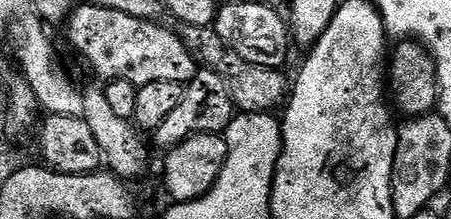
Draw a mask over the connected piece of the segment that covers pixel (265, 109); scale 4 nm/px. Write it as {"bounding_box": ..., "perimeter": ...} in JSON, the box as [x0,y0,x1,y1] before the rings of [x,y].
{"bounding_box":[177,25,289,113],"perimeter":[[[180,25],[177,33],[182,38],[185,48],[189,48],[189,52],[194,54],[196,59],[203,58],[208,67],[222,73],[226,78],[227,86],[231,91],[231,98],[234,107],[240,113],[272,113],[276,111],[286,101],[289,94],[289,80],[281,74],[280,69],[265,69],[263,66],[249,64],[242,60],[241,57],[235,57],[233,48],[229,48],[225,44],[225,40],[221,40],[221,36],[217,36],[214,25],[199,27]]]}

